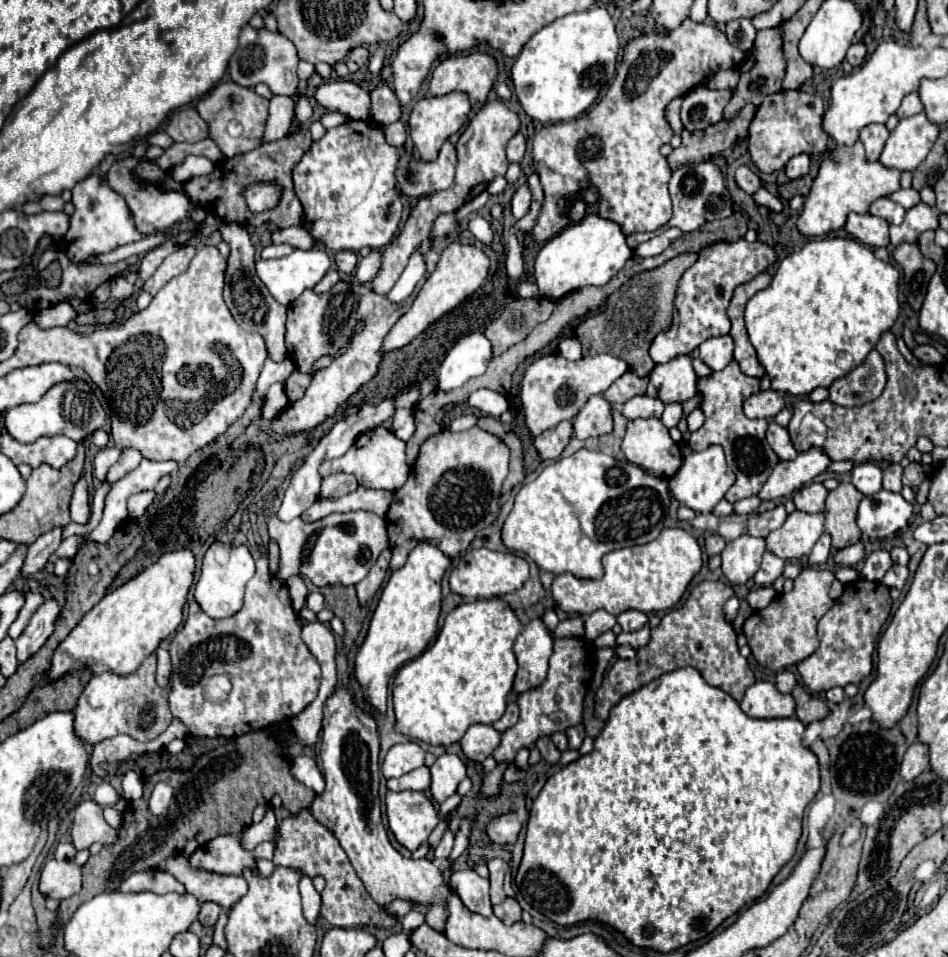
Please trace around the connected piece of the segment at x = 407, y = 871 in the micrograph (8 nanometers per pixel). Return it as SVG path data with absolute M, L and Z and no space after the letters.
M336 689L324 707L320 759L326 779L326 789L314 799L310 811L316 821L334 833L346 851L356 875L366 885L366 891L378 905L388 905L394 899L406 899L412 905L428 907L426 925L444 933L446 927L446 901L450 887L442 873L430 859L402 857L392 843L380 815L378 797L378 729L370 715L360 711L348 689Z

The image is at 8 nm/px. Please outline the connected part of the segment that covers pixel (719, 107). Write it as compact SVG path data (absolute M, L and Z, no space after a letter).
M698 87L682 103L682 125L688 131L702 131L722 121L722 111L732 97L732 89Z

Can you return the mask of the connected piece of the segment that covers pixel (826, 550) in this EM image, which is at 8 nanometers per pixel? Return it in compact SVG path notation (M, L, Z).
M824 533L818 539L818 543L812 547L812 551L808 555L808 563L810 565L822 565L822 563L826 563L828 555L830 555L830 537Z

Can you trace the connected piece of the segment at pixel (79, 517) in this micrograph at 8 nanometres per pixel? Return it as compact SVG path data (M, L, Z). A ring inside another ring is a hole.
M84 477L74 487L74 495L72 495L72 503L70 503L70 515L72 515L72 521L78 521L80 525L88 523L88 519L90 519L88 491L86 491L86 479Z

